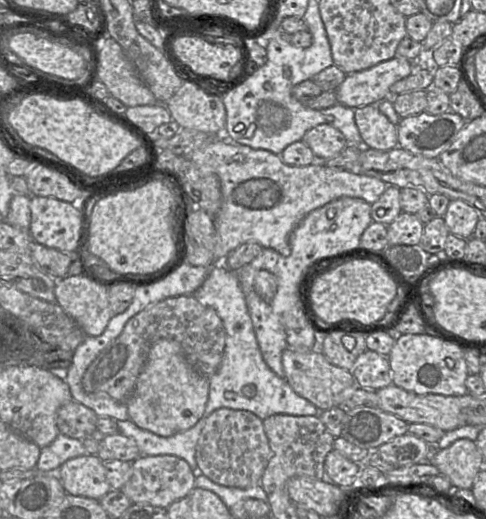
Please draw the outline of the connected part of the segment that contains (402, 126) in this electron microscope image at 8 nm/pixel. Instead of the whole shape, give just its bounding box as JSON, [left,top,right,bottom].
[397,111,466,158]

